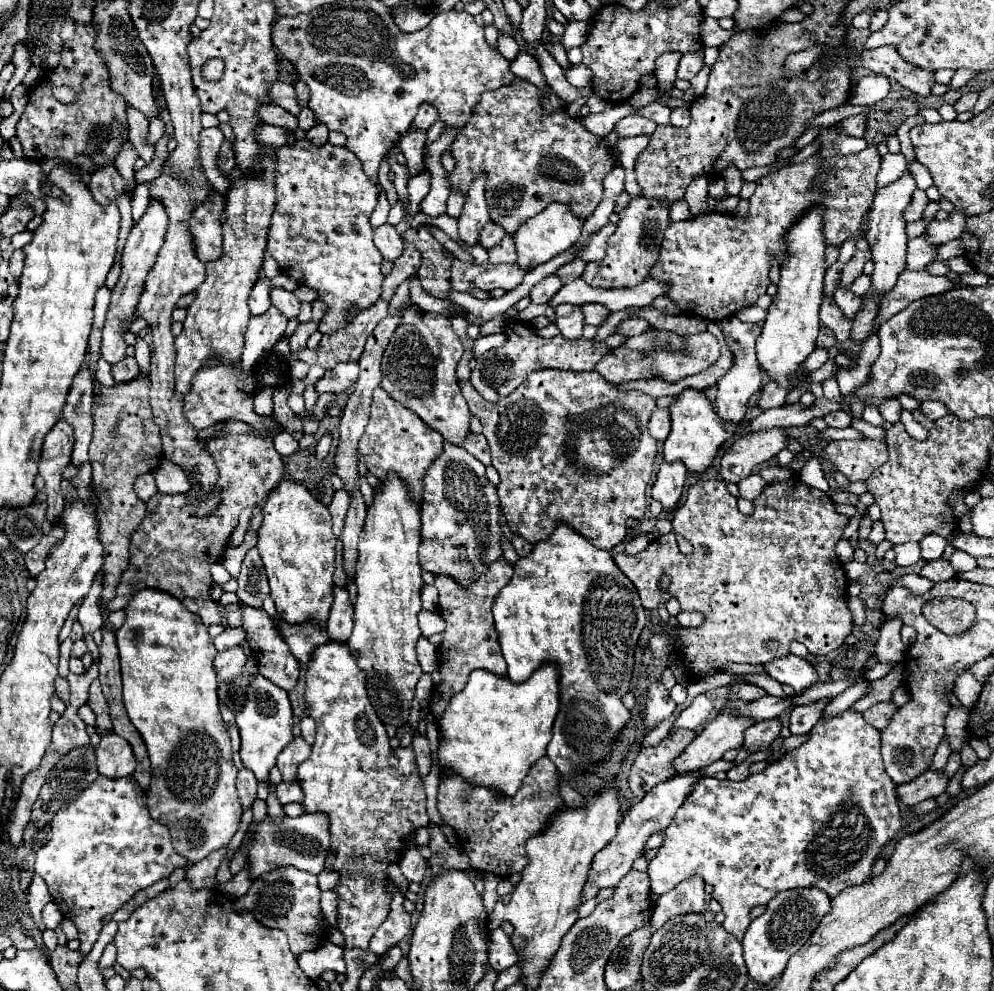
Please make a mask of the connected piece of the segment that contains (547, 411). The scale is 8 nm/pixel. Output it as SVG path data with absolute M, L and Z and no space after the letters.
M543 369L543 371L531 373L511 395L507 395L505 399L499 399L495 403L483 401L483 397L479 397L479 393L471 387L471 383L463 383L461 391L463 391L463 397L465 397L471 413L481 421L483 435L489 441L491 457L493 457L493 467L499 471L499 477L501 477L501 483L497 485L497 493L499 493L499 501L501 501L503 513L507 517L507 523L509 523L511 531L515 531L517 535L525 537L529 543L537 543L537 541L547 539L551 535L553 525L565 521L573 529L577 529L585 537L589 537L595 543L595 547L611 551L615 545L625 541L625 537L629 533L625 521L629 517L641 519L647 513L647 495L645 495L645 489L647 489L647 483L651 479L653 459L655 459L655 453L657 453L657 441L647 433L647 421L649 421L651 411L655 409L655 399L651 399L647 395L641 395L641 393L621 393L621 391L617 391L615 385L609 385L595 371L575 373L575 371L557 371L557 369Z

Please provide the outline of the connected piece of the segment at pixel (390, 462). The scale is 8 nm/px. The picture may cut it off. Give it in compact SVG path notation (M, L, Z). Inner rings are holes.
M377 387L373 393L373 405L371 405L371 417L369 425L359 441L359 451L363 455L363 461L367 465L367 471L375 475L379 481L385 481L389 471L397 473L397 477L407 483L411 499L415 503L423 501L423 477L433 465L435 457L443 453L443 437L439 431L427 427L421 417L417 417L413 411L405 409L403 405L395 403L387 393Z

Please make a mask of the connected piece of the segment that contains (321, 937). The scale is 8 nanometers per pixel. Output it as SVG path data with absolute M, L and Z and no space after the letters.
M279 867L271 873L265 873L249 887L249 891L235 899L237 911L251 911L257 921L261 921L265 927L277 927L287 933L289 947L295 957L299 957L305 951L315 951L327 941L327 931L321 925L321 889L317 885L317 875L311 875L307 871L299 871L295 867Z

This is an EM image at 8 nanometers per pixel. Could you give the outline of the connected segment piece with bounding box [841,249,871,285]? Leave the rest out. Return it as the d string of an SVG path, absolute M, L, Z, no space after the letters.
M871 249L867 251L857 251L853 255L853 259L843 267L841 271L841 285L851 285L855 281L855 277L859 277L863 273L865 263L871 259Z

